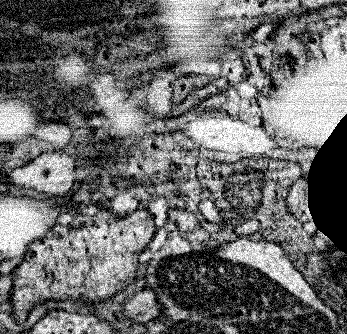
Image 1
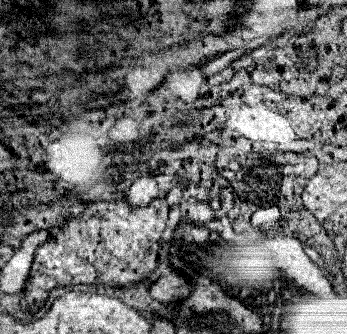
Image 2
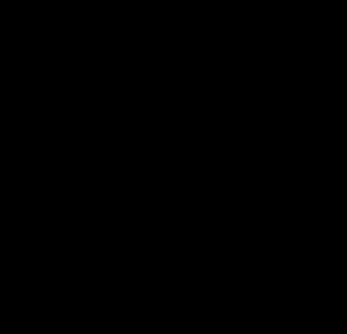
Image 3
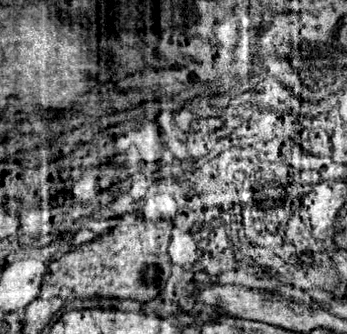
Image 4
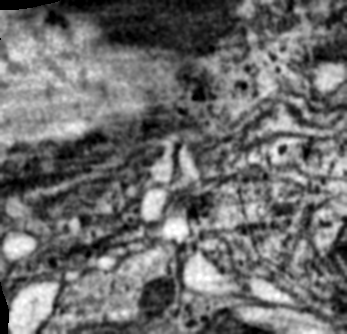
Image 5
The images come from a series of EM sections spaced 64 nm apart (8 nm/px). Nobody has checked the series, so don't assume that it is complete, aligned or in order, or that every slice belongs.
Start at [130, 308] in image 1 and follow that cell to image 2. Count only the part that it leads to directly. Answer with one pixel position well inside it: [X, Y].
[170, 288]

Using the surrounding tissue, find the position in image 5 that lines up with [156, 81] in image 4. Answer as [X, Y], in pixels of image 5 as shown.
[164, 98]

